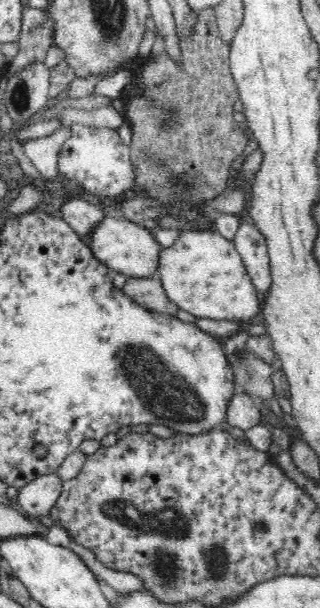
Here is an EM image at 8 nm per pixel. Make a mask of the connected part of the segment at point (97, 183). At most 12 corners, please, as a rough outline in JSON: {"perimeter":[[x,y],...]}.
{"perimeter":[[74,126],[58,173],[99,199],[135,194],[113,128]]}

